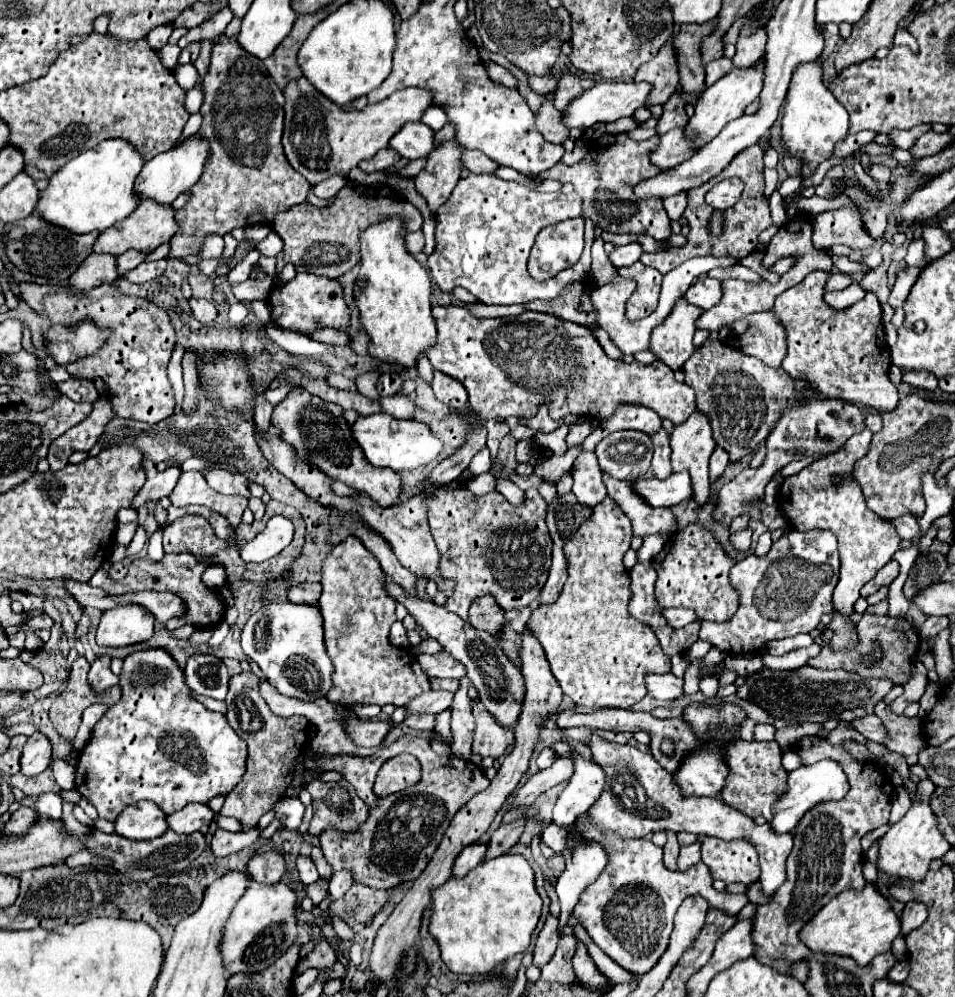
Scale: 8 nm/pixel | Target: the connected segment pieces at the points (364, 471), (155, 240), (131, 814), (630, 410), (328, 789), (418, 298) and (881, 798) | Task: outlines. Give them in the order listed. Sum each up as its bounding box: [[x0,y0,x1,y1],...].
[[271,387,399,507],[93,201,177,255],[115,801,167,839],[583,405,661,449],[307,779,369,837],[353,217,437,369],[751,737,895,975]]

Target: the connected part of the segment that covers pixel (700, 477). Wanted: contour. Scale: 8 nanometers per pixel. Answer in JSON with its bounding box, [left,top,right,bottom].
[671,411,713,505]

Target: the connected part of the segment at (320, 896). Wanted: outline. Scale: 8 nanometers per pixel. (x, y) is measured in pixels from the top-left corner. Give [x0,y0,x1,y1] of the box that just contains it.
[305,879,329,905]

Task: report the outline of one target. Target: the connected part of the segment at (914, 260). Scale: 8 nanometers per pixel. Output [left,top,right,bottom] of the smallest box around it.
[903,239,925,265]

